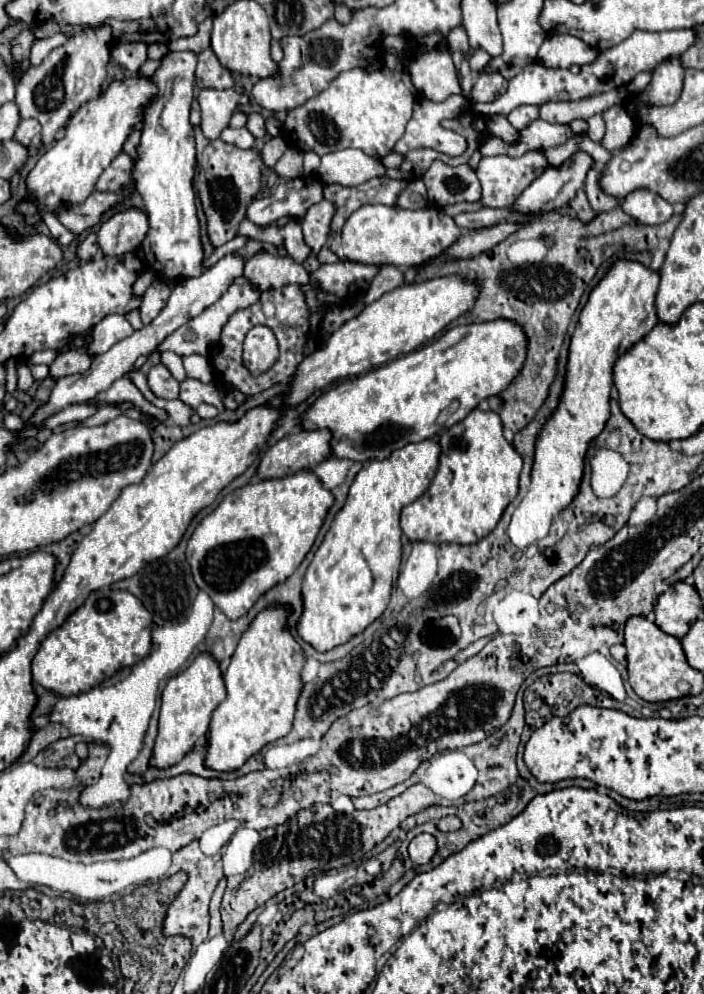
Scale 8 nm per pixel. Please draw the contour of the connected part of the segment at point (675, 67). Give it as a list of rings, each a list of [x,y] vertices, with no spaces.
[[[680,58],[664,60],[652,72],[652,80],[648,84],[648,90],[640,92],[634,98],[634,102],[630,104],[628,112],[634,114],[636,102],[648,102],[648,104],[656,104],[656,106],[670,106],[680,96],[682,80],[684,80],[684,68],[682,68]]]

